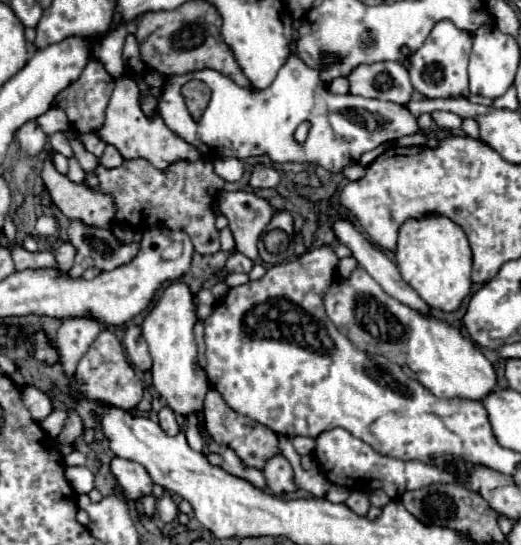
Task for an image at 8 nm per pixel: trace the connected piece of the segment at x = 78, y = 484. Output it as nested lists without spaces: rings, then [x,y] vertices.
[[[77,466],[77,468],[65,468],[65,478],[71,482],[73,490],[81,496],[81,494],[89,494],[93,490],[93,474],[89,468],[85,466]]]

